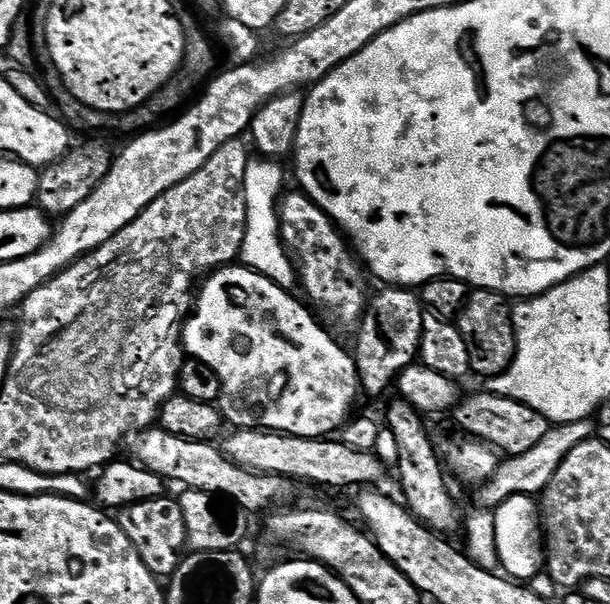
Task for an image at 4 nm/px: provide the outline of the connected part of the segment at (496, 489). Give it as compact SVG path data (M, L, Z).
M583 419L573 423L562 423L549 426L546 437L534 449L521 455L505 458L494 474L479 488L479 506L484 509L495 509L515 495L539 496L548 487L548 483L558 473L558 465L566 461L570 449L582 445L587 439L593 438L594 423L592 419Z

